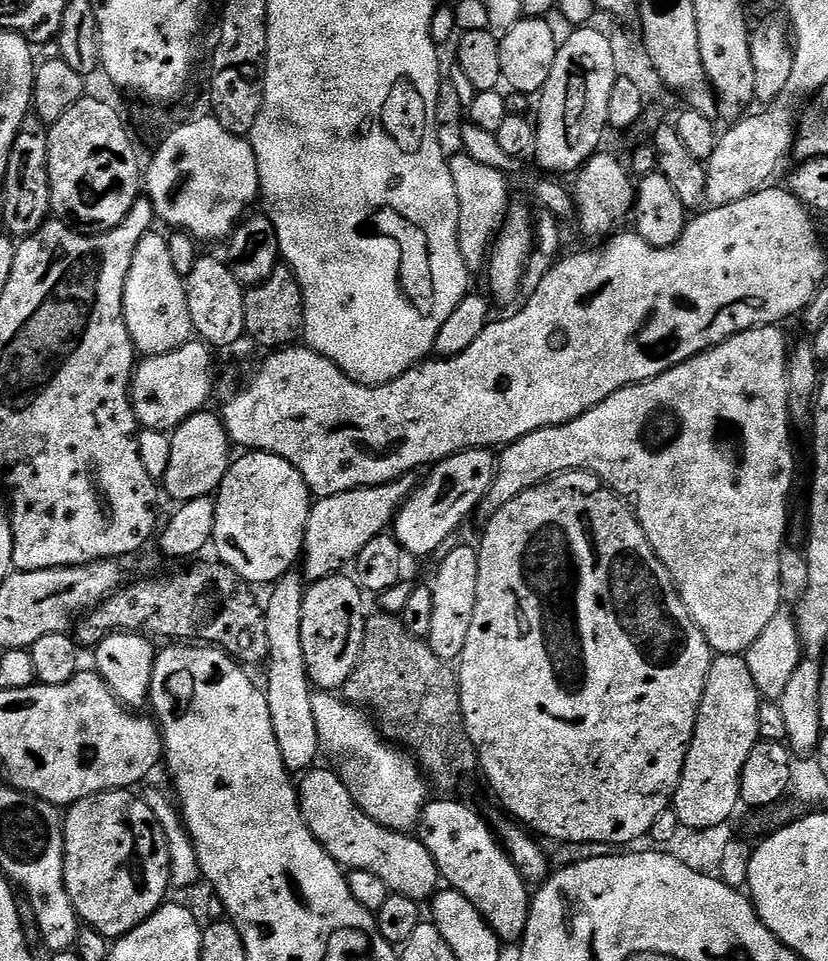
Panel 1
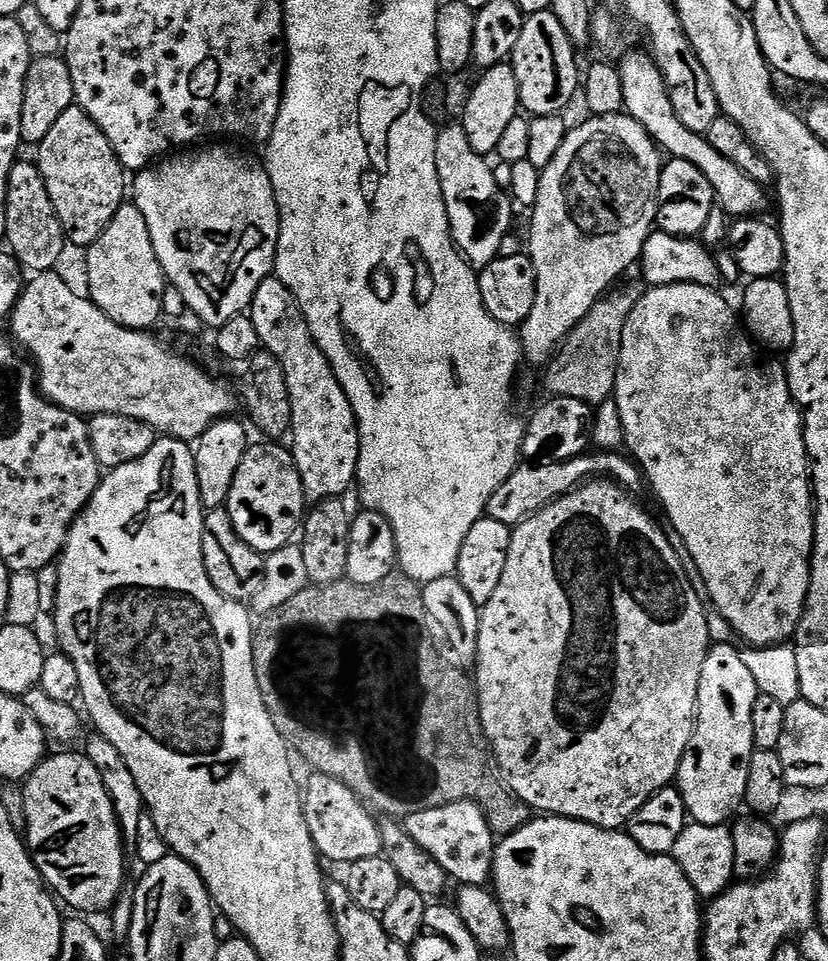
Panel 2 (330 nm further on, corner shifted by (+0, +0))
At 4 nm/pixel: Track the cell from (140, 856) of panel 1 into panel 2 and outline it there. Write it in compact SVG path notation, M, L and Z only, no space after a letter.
M60 750L57 756L45 758L22 787L26 798L26 843L44 883L76 911L73 913L107 913L126 888L126 849L110 794L106 794L94 762L83 751Z

